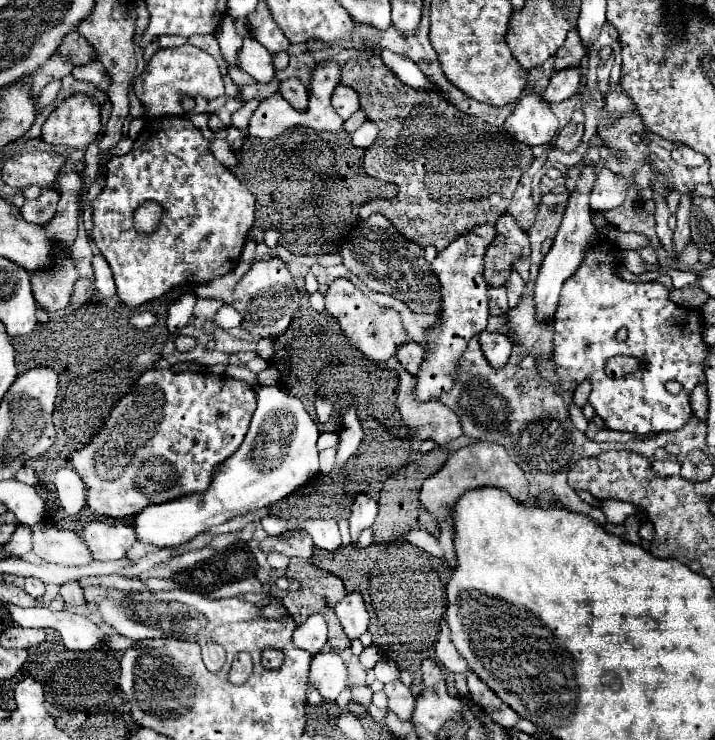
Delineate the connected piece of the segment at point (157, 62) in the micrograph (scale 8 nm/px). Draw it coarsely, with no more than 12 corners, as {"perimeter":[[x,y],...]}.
{"perimeter":[[195,45],[159,49],[137,77],[147,117],[181,115],[183,95],[225,95]]}

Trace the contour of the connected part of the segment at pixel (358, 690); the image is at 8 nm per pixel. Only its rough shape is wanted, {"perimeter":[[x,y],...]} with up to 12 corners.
{"perimeter":[[351,687],[353,701],[363,707],[371,705],[369,687]]}

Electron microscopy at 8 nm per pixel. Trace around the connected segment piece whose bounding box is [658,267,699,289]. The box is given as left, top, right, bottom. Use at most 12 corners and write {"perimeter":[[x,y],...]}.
{"perimeter":[[671,268],[658,271],[668,273],[674,289],[695,284],[699,275]]}

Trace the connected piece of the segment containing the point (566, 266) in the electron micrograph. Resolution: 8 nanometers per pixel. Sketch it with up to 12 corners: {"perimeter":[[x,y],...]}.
{"perimeter":[[595,165],[581,171],[563,223],[535,281],[537,315],[555,315],[563,281],[587,245]]}

